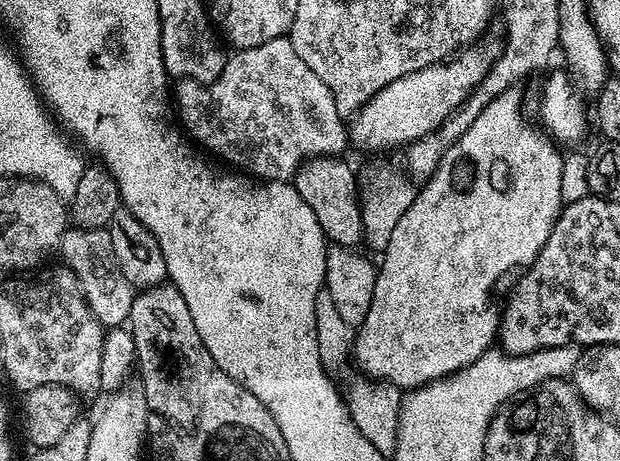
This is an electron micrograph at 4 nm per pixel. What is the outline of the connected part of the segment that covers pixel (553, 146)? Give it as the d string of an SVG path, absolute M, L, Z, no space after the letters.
M508 90L489 101L477 115L473 124L449 146L447 152L440 158L440 164L430 179L416 191L415 201L409 206L409 210L401 214L401 222L397 222L397 227L393 229L389 242L381 249L383 265L380 263L377 268L373 286L373 302L369 306L369 314L365 314L365 322L358 325L353 349L353 360L359 363L361 371L368 372L375 379L372 381L386 382L400 390L410 390L421 388L424 384L431 384L434 380L442 380L444 376L451 376L454 372L476 364L496 343L499 335L501 312L498 307L495 309L491 305L491 291L494 290L495 283L506 272L511 272L514 268L519 268L518 270L530 268L539 251L545 246L545 242L549 242L549 234L557 222L559 213L565 207L565 202L561 198L564 153L560 145L556 144L546 131L538 127L535 129L533 125L527 124L522 110L519 109L519 96L516 92Z

